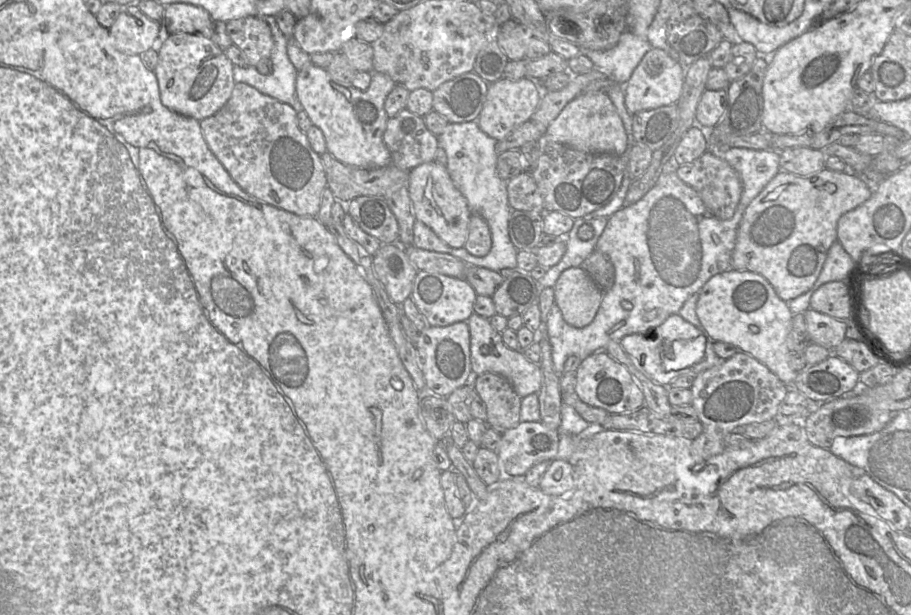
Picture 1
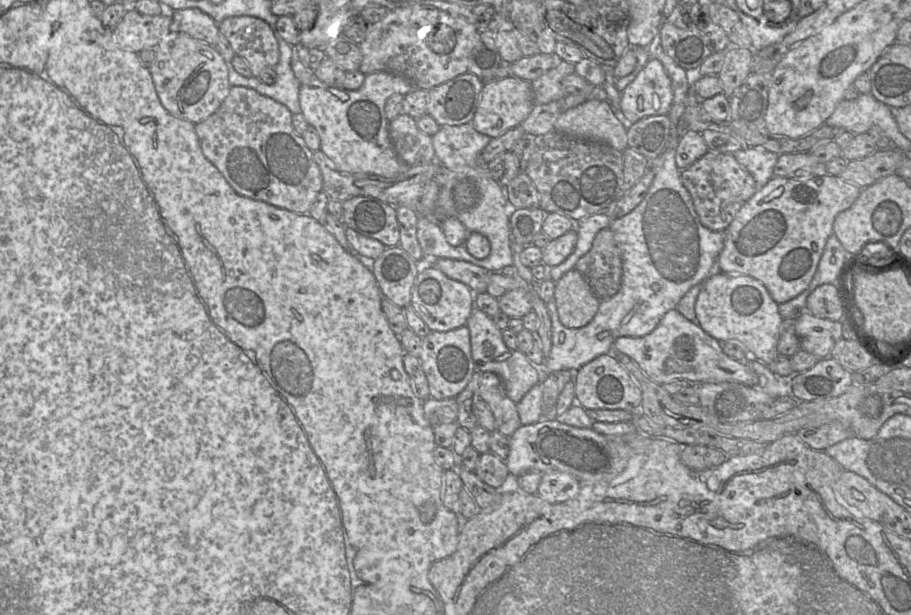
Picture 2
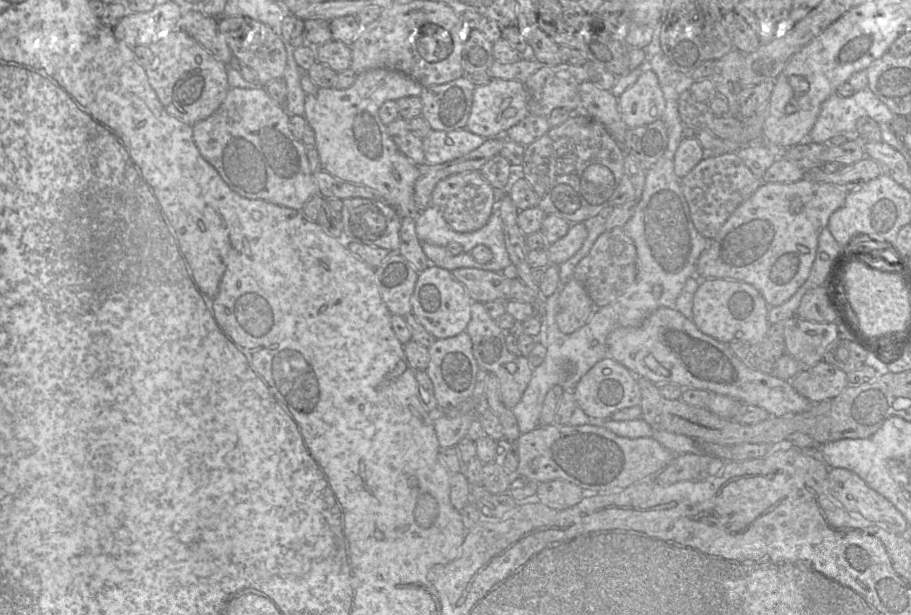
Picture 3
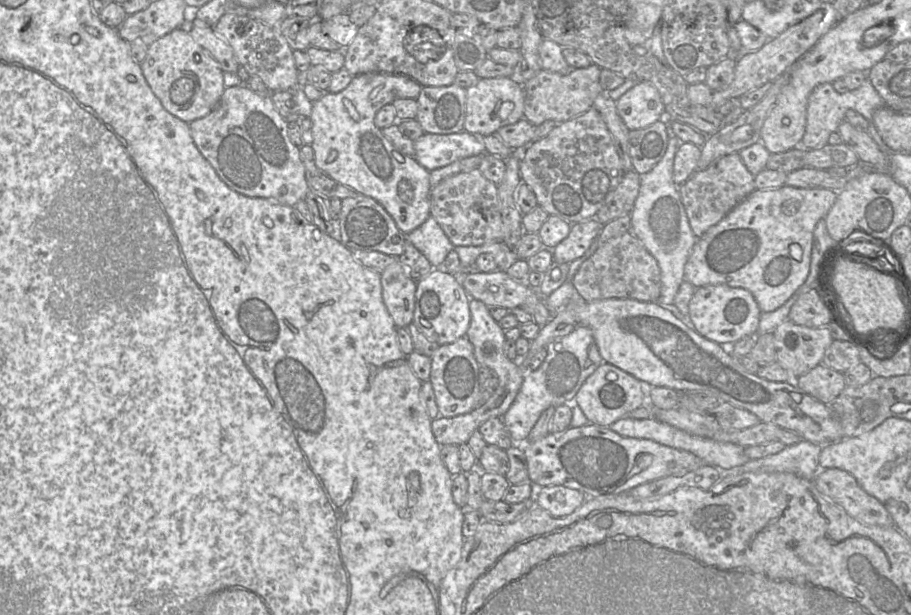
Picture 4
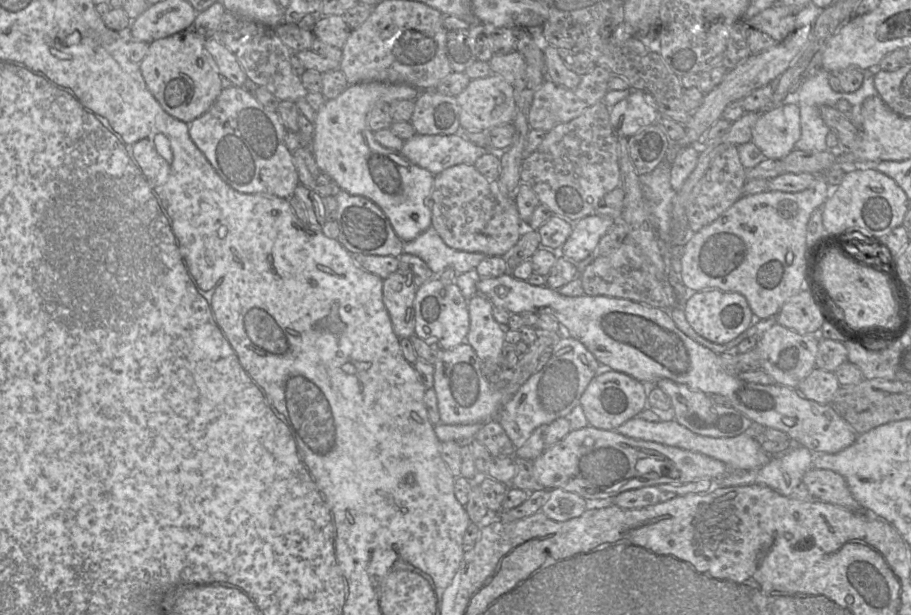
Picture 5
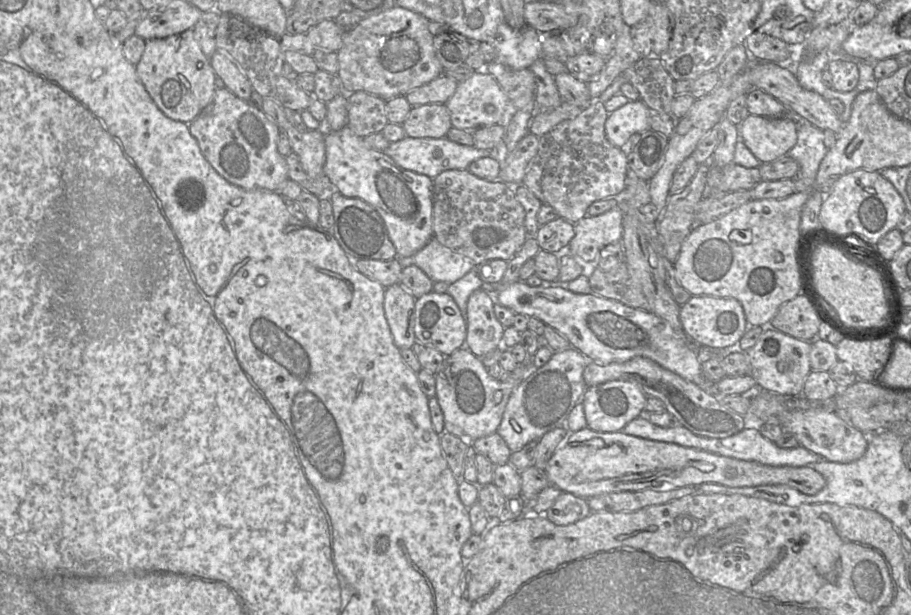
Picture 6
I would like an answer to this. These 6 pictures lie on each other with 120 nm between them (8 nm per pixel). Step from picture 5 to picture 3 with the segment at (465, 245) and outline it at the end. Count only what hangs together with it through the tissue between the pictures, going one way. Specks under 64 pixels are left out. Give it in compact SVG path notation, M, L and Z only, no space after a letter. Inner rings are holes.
M480 171L453 174L439 181L431 195L431 205L436 206L445 221L456 232L466 233L481 229L497 208L500 193L481 175Z

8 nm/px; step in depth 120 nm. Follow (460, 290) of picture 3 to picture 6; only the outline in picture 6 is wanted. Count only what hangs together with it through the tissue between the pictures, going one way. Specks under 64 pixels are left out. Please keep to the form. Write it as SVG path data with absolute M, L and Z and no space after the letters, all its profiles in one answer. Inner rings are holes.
M429 292L415 300L414 335L416 341L434 348L444 356L461 348L466 339L466 321L454 299L448 293Z

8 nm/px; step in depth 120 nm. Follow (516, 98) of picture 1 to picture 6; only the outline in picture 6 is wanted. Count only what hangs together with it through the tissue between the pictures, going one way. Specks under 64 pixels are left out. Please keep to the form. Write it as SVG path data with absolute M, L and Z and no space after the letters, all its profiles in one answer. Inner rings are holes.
M474 72L468 79L459 82L453 96L445 103L454 128L474 131L475 129L505 122L509 116L510 100L497 80L490 74Z

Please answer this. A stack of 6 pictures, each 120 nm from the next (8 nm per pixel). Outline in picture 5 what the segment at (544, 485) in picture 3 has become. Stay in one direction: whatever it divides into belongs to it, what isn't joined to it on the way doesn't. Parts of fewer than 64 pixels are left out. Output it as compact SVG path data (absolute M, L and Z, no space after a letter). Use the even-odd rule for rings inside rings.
M561 488L549 489L548 499L540 511L551 520L565 522L579 517L586 510L586 500Z

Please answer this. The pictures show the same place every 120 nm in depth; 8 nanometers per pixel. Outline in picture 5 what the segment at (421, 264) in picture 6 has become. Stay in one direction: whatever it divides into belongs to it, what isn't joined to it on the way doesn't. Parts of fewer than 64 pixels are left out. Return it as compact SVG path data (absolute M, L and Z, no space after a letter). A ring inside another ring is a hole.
M432 226L415 239L404 242L402 251L422 259L434 274L439 274L446 267L452 267L457 274L475 270L487 257L483 253L470 253L450 248Z

